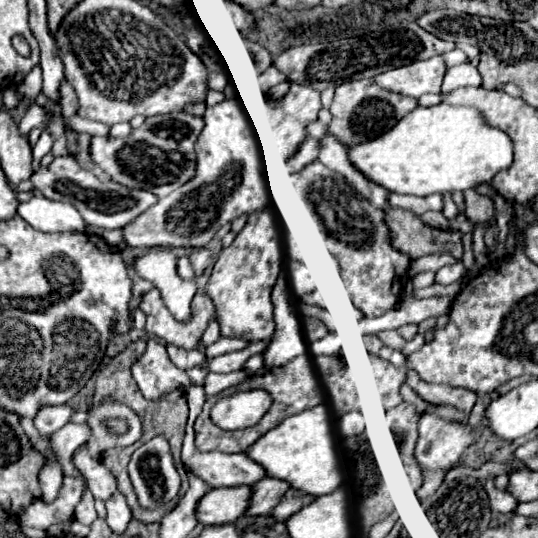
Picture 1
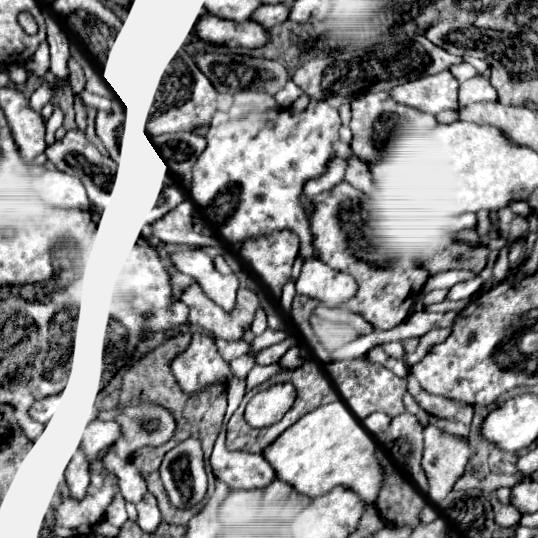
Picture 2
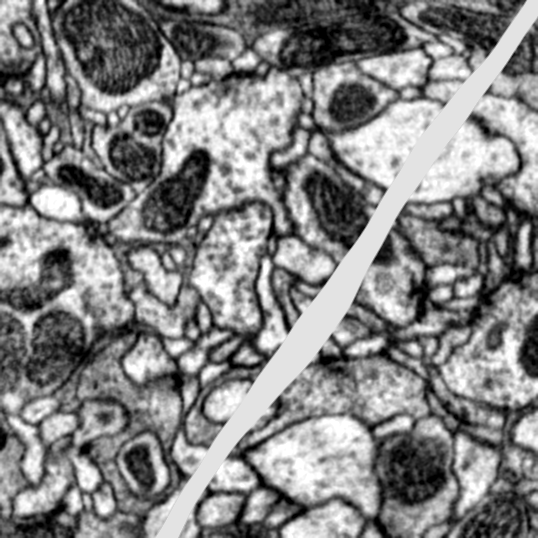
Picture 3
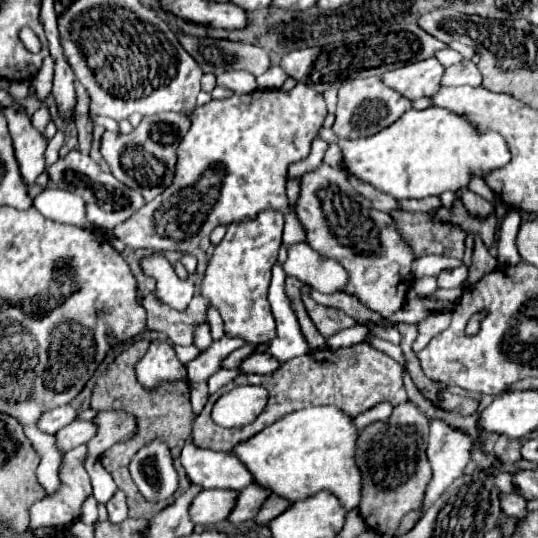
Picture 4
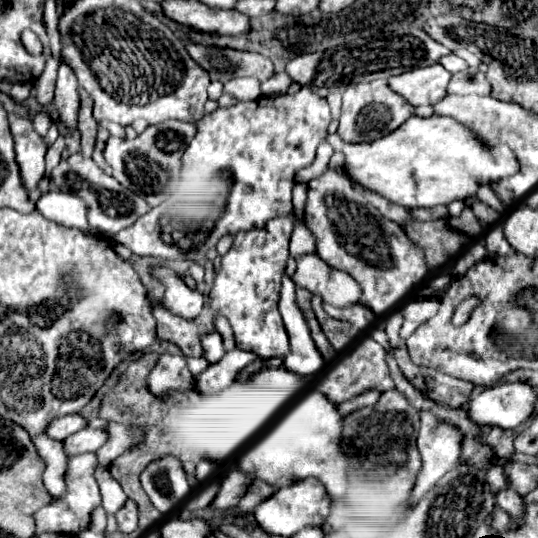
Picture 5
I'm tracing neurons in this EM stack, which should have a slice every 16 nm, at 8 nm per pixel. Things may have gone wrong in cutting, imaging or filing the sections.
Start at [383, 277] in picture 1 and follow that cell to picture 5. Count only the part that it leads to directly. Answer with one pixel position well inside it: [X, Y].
[379, 255]

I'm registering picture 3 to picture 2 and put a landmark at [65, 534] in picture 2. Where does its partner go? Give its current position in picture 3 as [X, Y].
[21, 523]

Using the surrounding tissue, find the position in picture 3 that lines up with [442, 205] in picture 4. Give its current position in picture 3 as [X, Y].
[453, 212]

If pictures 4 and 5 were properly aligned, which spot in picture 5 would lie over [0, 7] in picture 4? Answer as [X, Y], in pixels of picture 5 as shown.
[2, 9]

